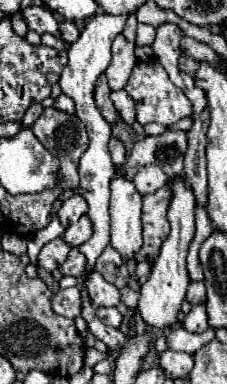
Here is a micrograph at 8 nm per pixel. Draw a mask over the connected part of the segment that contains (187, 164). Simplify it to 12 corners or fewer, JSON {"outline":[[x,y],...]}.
{"outline":[[208,107],[188,131],[184,179],[198,205],[208,201]]}

